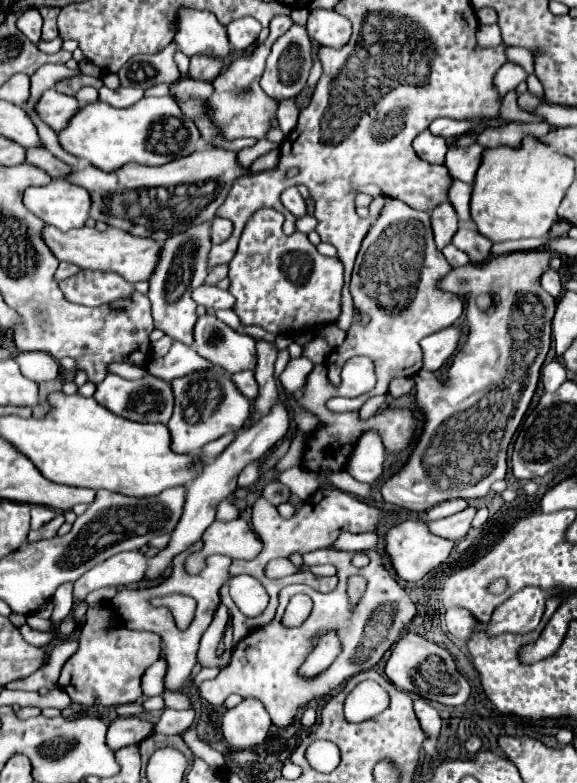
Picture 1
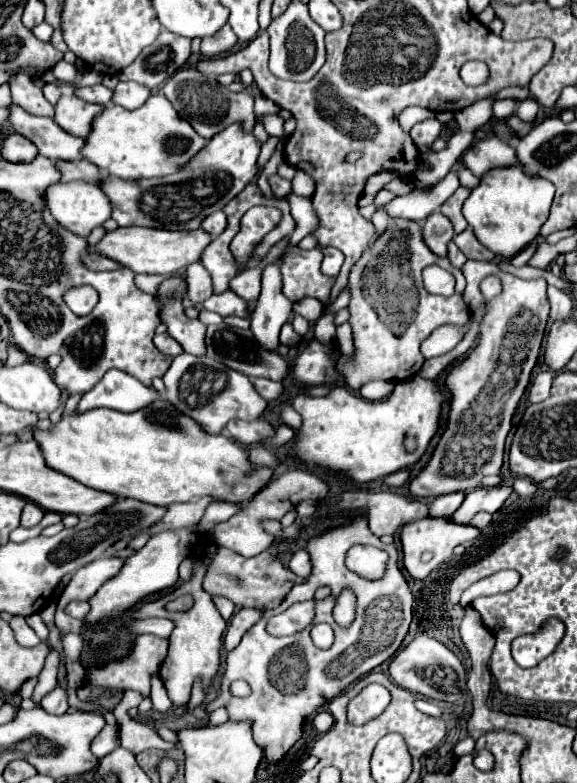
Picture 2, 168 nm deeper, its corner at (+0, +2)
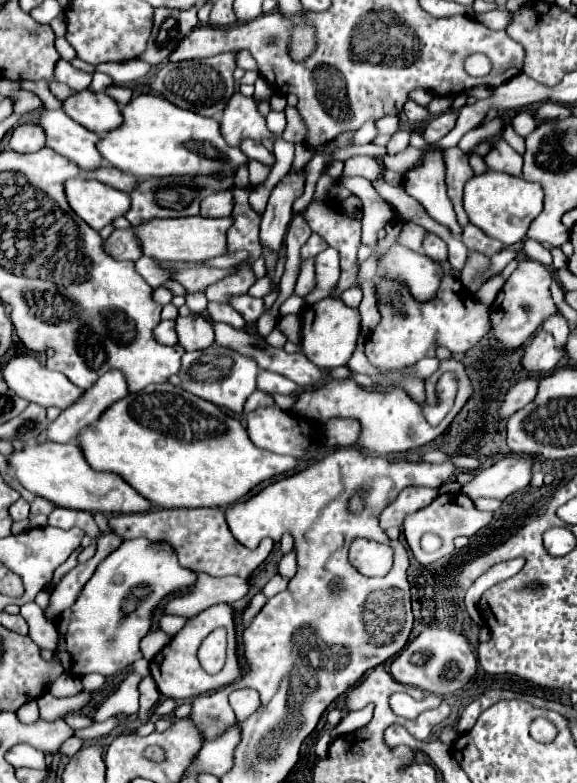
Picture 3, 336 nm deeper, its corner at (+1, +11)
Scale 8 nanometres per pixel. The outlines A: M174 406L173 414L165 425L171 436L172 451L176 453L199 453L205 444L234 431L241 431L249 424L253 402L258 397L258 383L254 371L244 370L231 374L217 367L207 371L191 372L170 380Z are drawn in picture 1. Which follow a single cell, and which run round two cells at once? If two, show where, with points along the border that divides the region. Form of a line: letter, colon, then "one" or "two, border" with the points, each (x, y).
A: two, border (231, 375), (230, 379), (232, 382), (252, 402)

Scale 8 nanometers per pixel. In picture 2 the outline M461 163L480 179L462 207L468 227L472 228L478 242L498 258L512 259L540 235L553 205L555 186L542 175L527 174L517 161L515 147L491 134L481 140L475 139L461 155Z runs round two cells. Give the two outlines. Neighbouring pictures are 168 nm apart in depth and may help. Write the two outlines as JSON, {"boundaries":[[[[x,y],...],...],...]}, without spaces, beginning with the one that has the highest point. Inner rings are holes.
{"boundaries":[[[[486,135],[469,146],[461,155],[463,167],[468,168],[478,179],[488,170],[517,163],[516,150],[509,142],[504,142],[493,135]]],[[[519,162],[488,170],[479,179],[480,184],[471,190],[463,204],[462,214],[480,244],[498,258],[510,260],[540,235],[553,205],[555,186],[542,175],[527,174]]]]}

